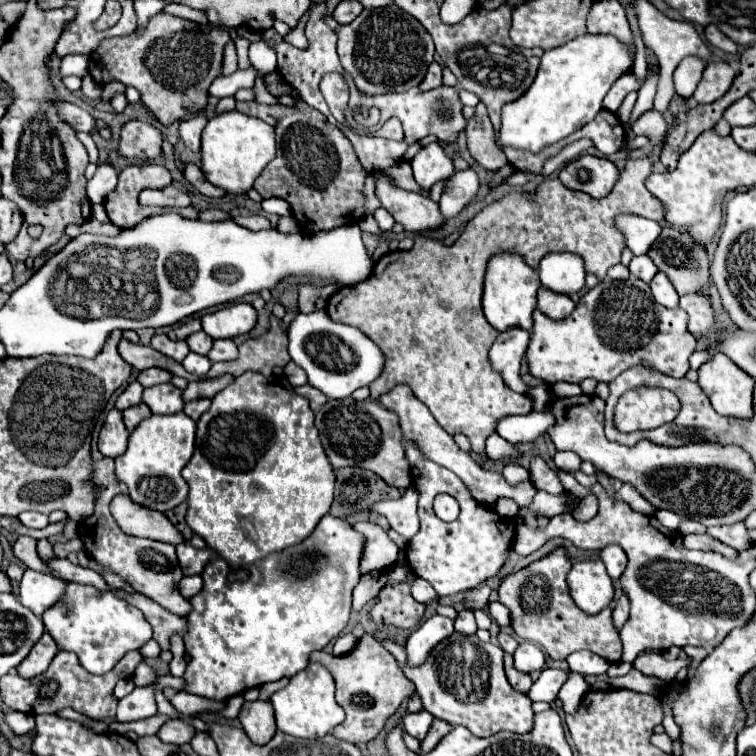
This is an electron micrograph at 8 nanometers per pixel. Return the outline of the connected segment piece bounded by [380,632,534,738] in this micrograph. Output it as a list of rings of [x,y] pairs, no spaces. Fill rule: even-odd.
[[[454,632],[452,636],[442,640],[442,644],[436,646],[436,650],[428,654],[424,664],[408,666],[406,648],[402,644],[392,640],[382,640],[380,644],[396,658],[404,676],[414,682],[416,692],[422,700],[422,706],[432,716],[442,718],[452,726],[462,724],[478,738],[488,738],[500,730],[522,734],[522,732],[528,732],[528,728],[532,726],[534,722],[532,702],[526,694],[510,686],[504,674],[504,664],[502,664],[504,652],[500,646],[494,646],[492,642],[480,642],[476,634],[464,636]],[[454,662],[460,662],[460,668],[464,668],[462,686],[454,682],[456,680]]]

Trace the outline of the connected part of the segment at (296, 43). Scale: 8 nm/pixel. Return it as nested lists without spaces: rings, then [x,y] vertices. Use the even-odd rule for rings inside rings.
[[[310,9],[307,10],[306,14],[301,18],[298,26],[290,31],[284,39],[292,44],[294,47],[299,49],[305,49],[308,46],[308,40],[305,36],[304,29],[308,20],[308,16],[310,15]]]

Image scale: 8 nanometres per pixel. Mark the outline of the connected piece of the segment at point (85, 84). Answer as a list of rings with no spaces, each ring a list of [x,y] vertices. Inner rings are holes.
[[[84,76],[84,80],[82,80],[82,94],[84,96],[88,96],[88,98],[100,98],[103,87],[101,85],[96,84],[90,76]]]

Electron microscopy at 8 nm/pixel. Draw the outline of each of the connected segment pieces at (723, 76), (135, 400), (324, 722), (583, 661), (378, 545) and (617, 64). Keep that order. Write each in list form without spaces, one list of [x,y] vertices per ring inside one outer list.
[[[722,60],[710,62],[706,66],[704,76],[692,98],[698,104],[710,104],[710,102],[722,98],[726,94],[726,90],[730,90],[734,76],[736,76],[736,70],[730,64],[726,64]]]
[[[132,382],[132,384],[118,396],[116,408],[118,408],[118,410],[126,410],[126,408],[130,408],[130,406],[140,404],[140,402],[142,402],[142,392],[144,392],[144,388],[142,388],[138,382]]]
[[[312,662],[306,670],[290,678],[286,688],[272,694],[270,702],[274,704],[274,710],[276,710],[278,730],[306,740],[322,738],[328,732],[332,732],[344,720],[344,710],[334,700],[334,690],[336,688],[334,688],[332,674],[320,662]]]
[[[580,650],[580,652],[574,652],[566,658],[568,666],[572,672],[578,672],[582,676],[588,676],[588,674],[606,674],[610,662],[608,660],[602,660],[600,656],[596,656],[594,652],[588,652],[588,650]]]
[[[356,522],[354,530],[364,536],[364,550],[360,560],[360,574],[386,572],[398,560],[398,546],[388,538],[388,533],[376,524]]]
[[[580,34],[562,46],[546,50],[538,76],[524,96],[502,108],[502,128],[498,144],[538,152],[592,121],[602,109],[602,101],[612,84],[634,64],[632,48],[616,36]]]

